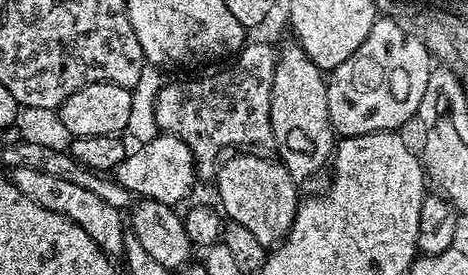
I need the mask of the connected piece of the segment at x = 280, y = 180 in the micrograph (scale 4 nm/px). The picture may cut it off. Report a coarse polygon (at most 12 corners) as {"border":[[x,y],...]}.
{"border":[[230,158],[216,171],[223,214],[265,247],[300,204],[278,159]]}

